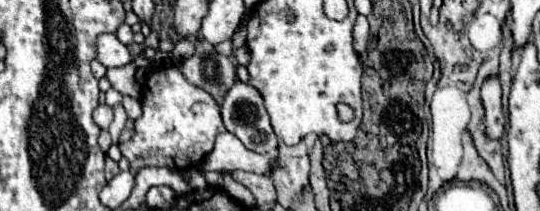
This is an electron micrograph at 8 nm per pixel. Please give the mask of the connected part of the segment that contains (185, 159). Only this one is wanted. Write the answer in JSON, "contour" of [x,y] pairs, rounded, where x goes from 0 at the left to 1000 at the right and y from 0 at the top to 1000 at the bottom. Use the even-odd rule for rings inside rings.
{"contour":[[[315,294],[304,313],[293,313],[289,332],[281,332],[278,370],[270,379],[270,408],[263,427],[263,550],[248,578],[252,626],[237,673],[222,682],[226,739],[241,768],[241,815],[252,834],[267,787],[278,796],[293,796],[293,787],[307,787],[315,806],[344,806],[356,796],[363,777],[370,777],[396,701],[396,654],[415,626],[415,588],[411,588],[411,550],[407,550],[407,502],[400,493],[400,474],[370,427],[359,417],[330,332],[330,294]]]}

